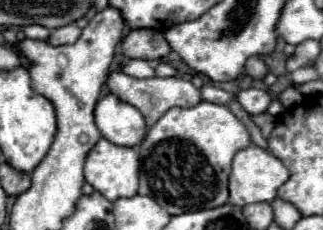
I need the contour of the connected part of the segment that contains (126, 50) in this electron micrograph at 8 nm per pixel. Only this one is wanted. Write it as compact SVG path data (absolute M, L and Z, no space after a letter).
M134 29L122 41L122 53L128 59L162 59L170 53L162 31L156 29Z

